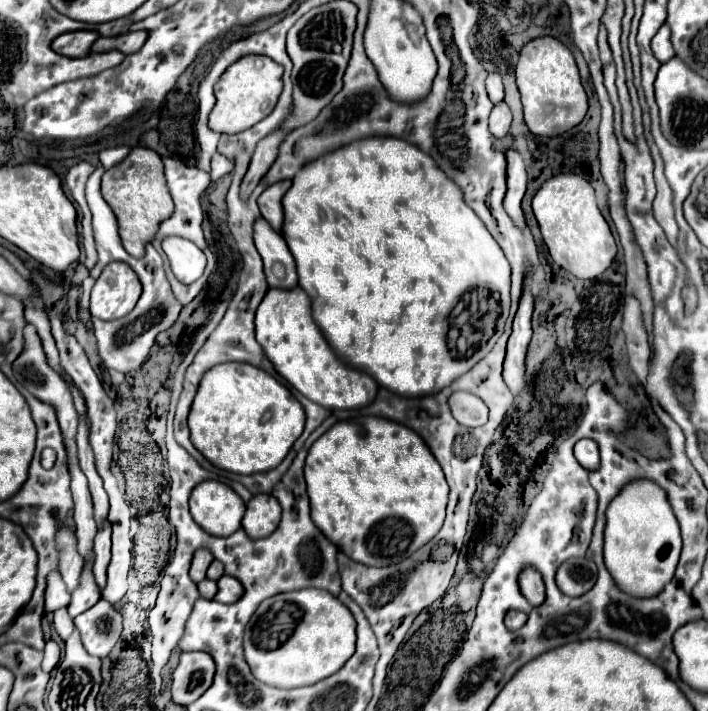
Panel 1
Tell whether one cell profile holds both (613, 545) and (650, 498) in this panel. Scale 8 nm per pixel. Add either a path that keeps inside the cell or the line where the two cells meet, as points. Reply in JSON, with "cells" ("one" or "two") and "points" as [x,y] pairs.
{"cells":"one","points":[[617,548]]}

